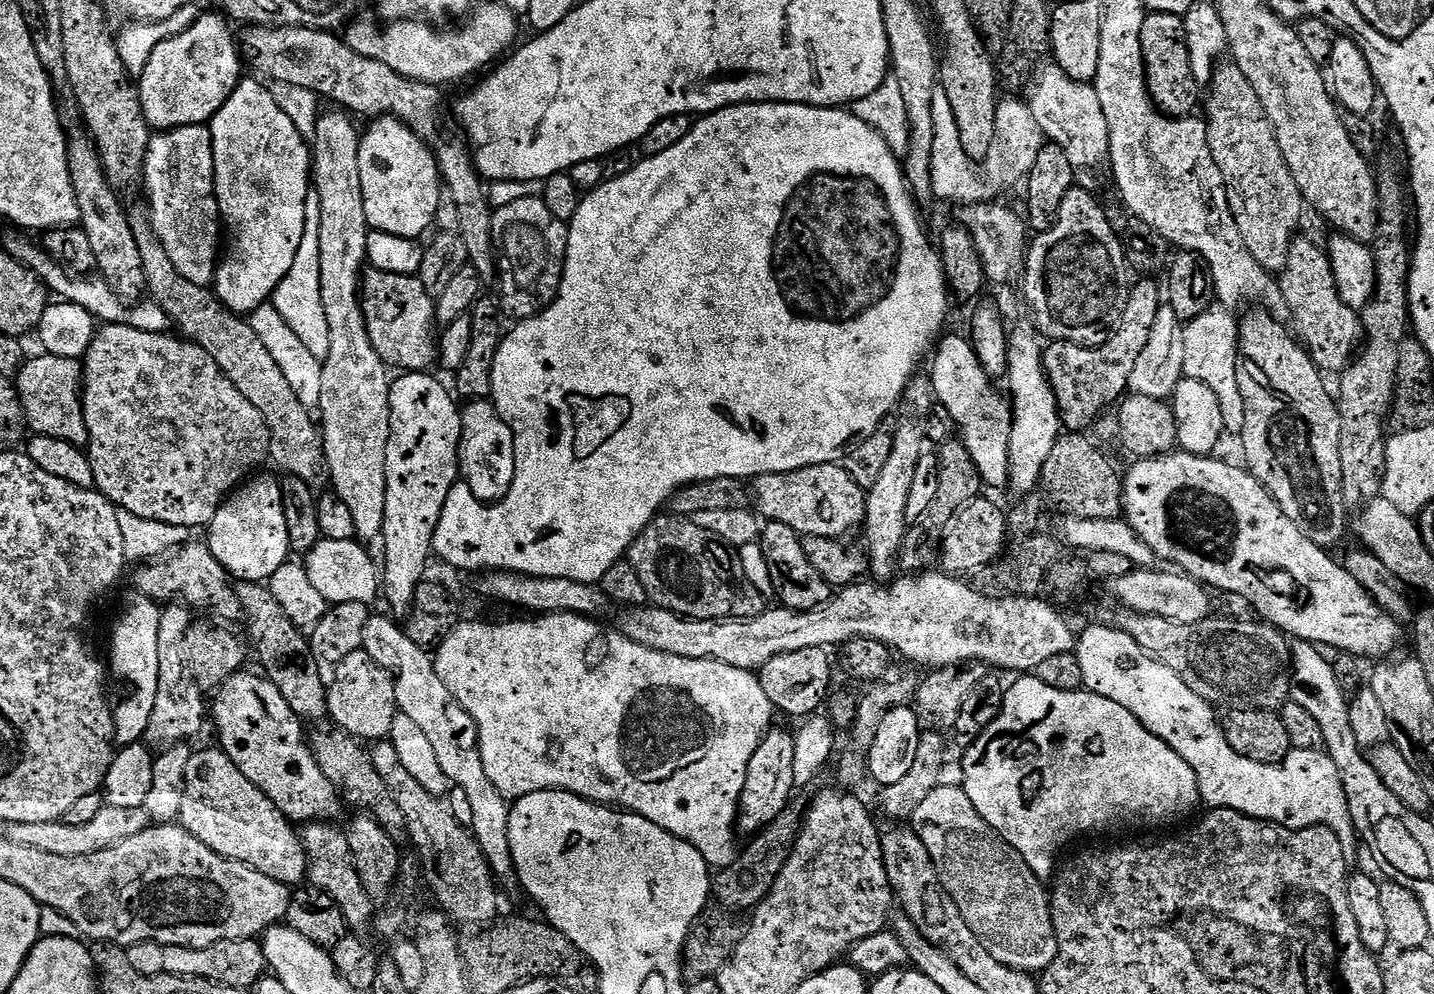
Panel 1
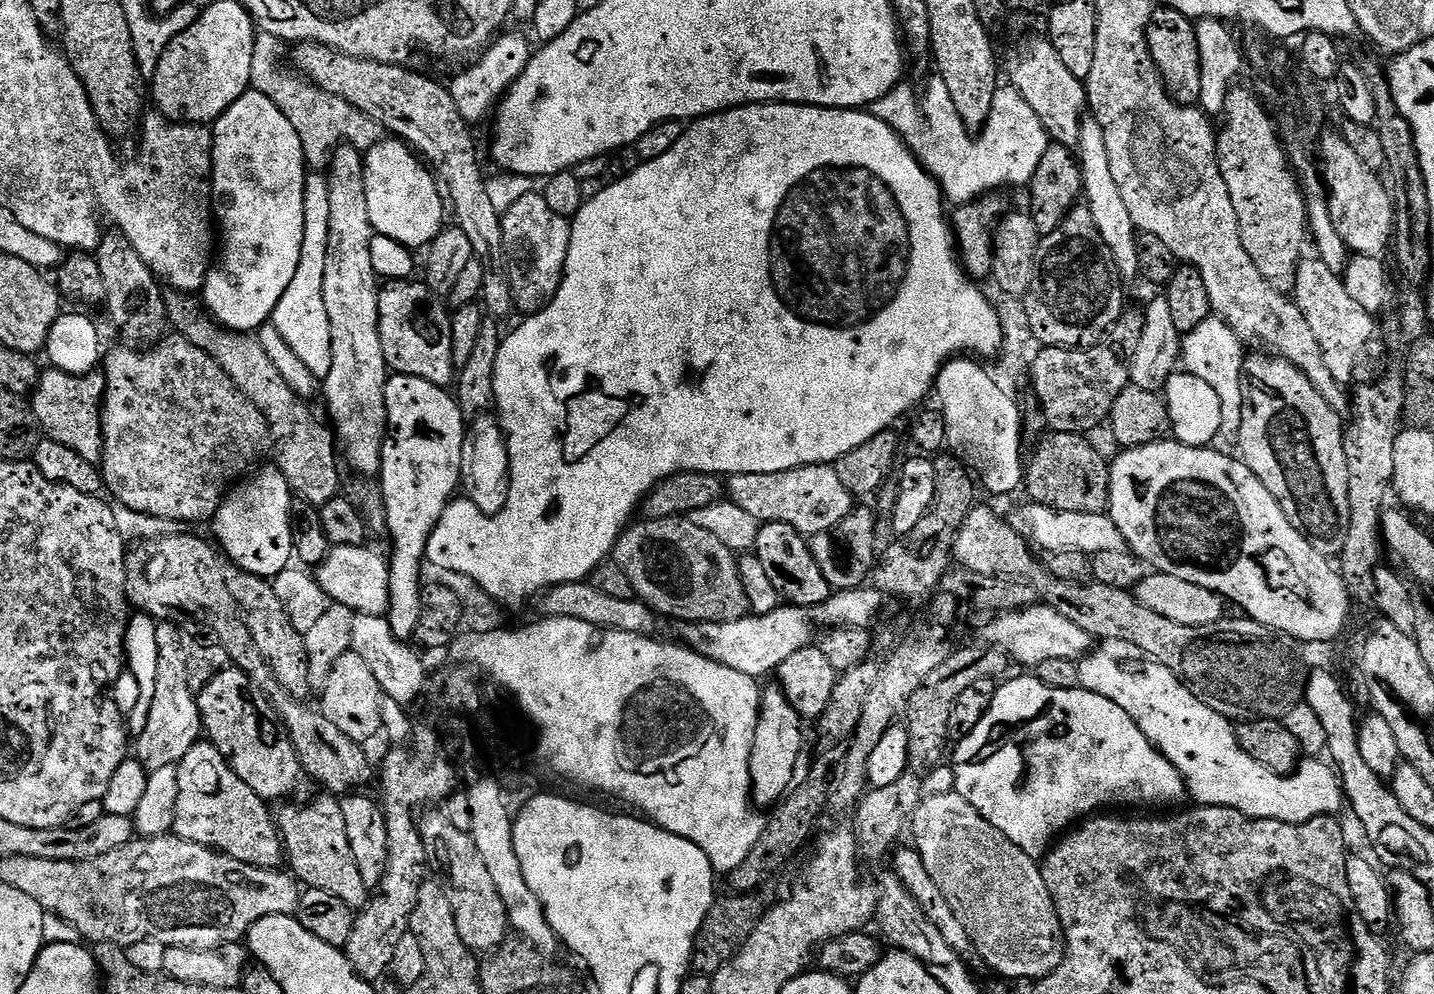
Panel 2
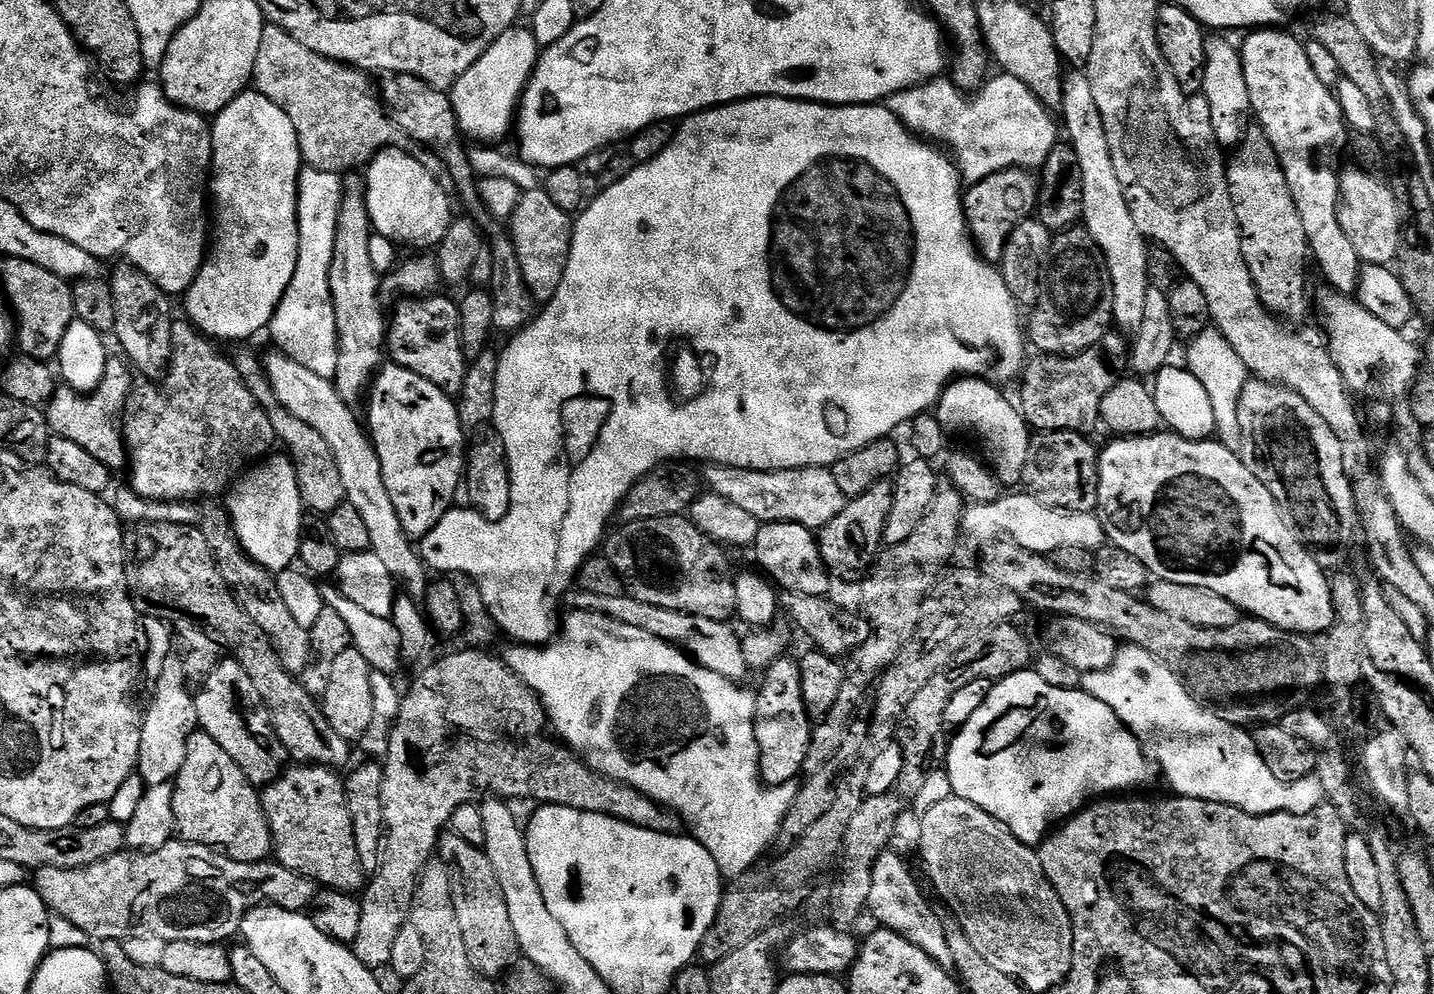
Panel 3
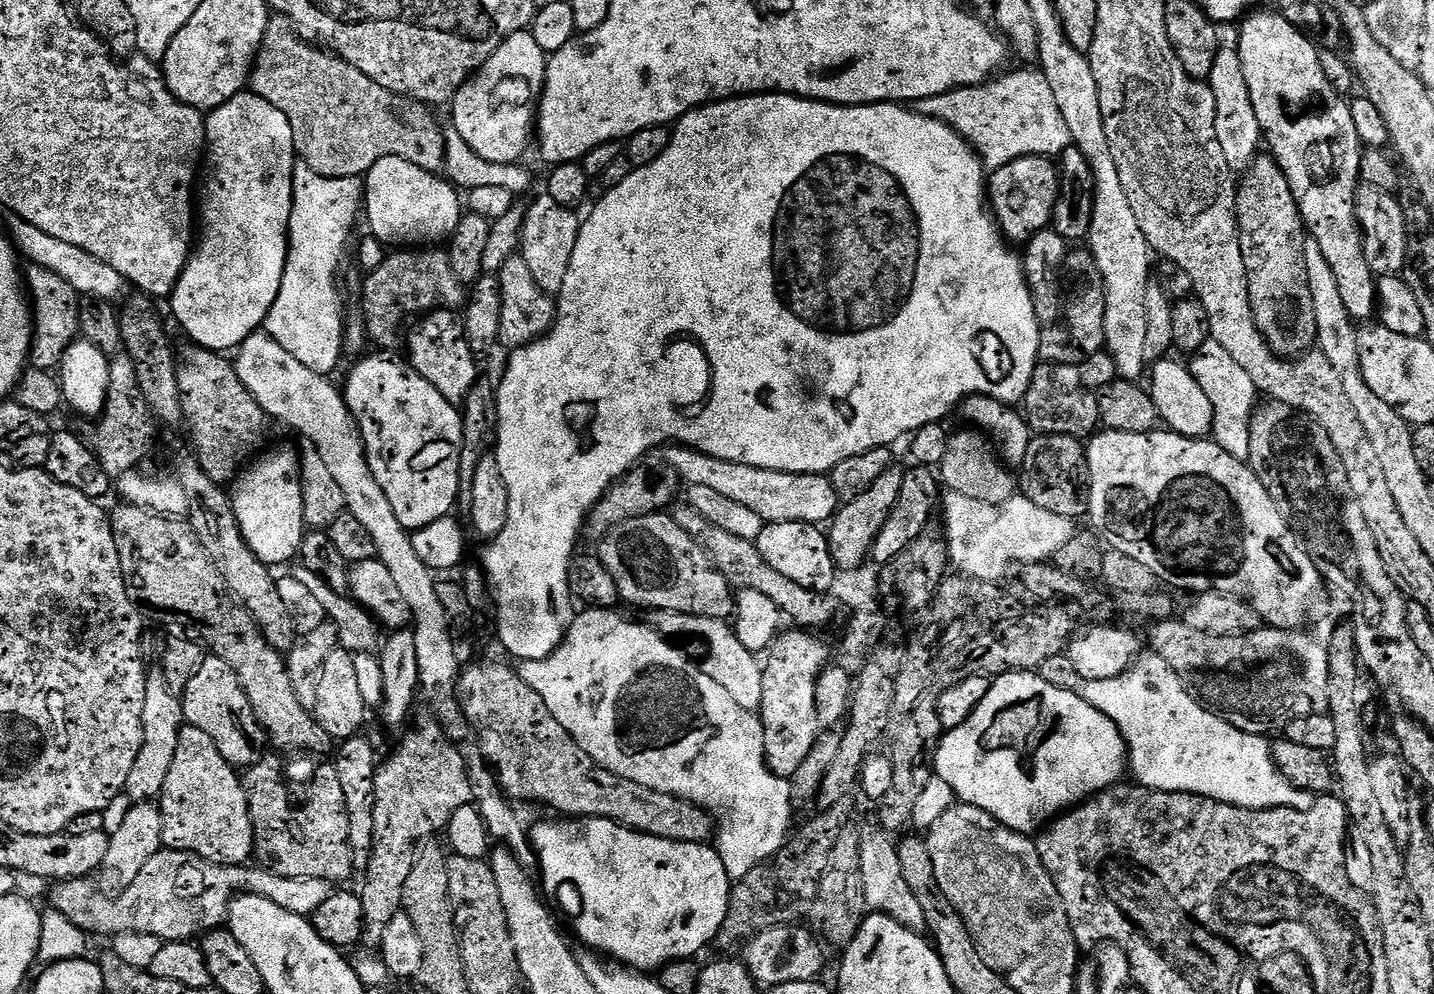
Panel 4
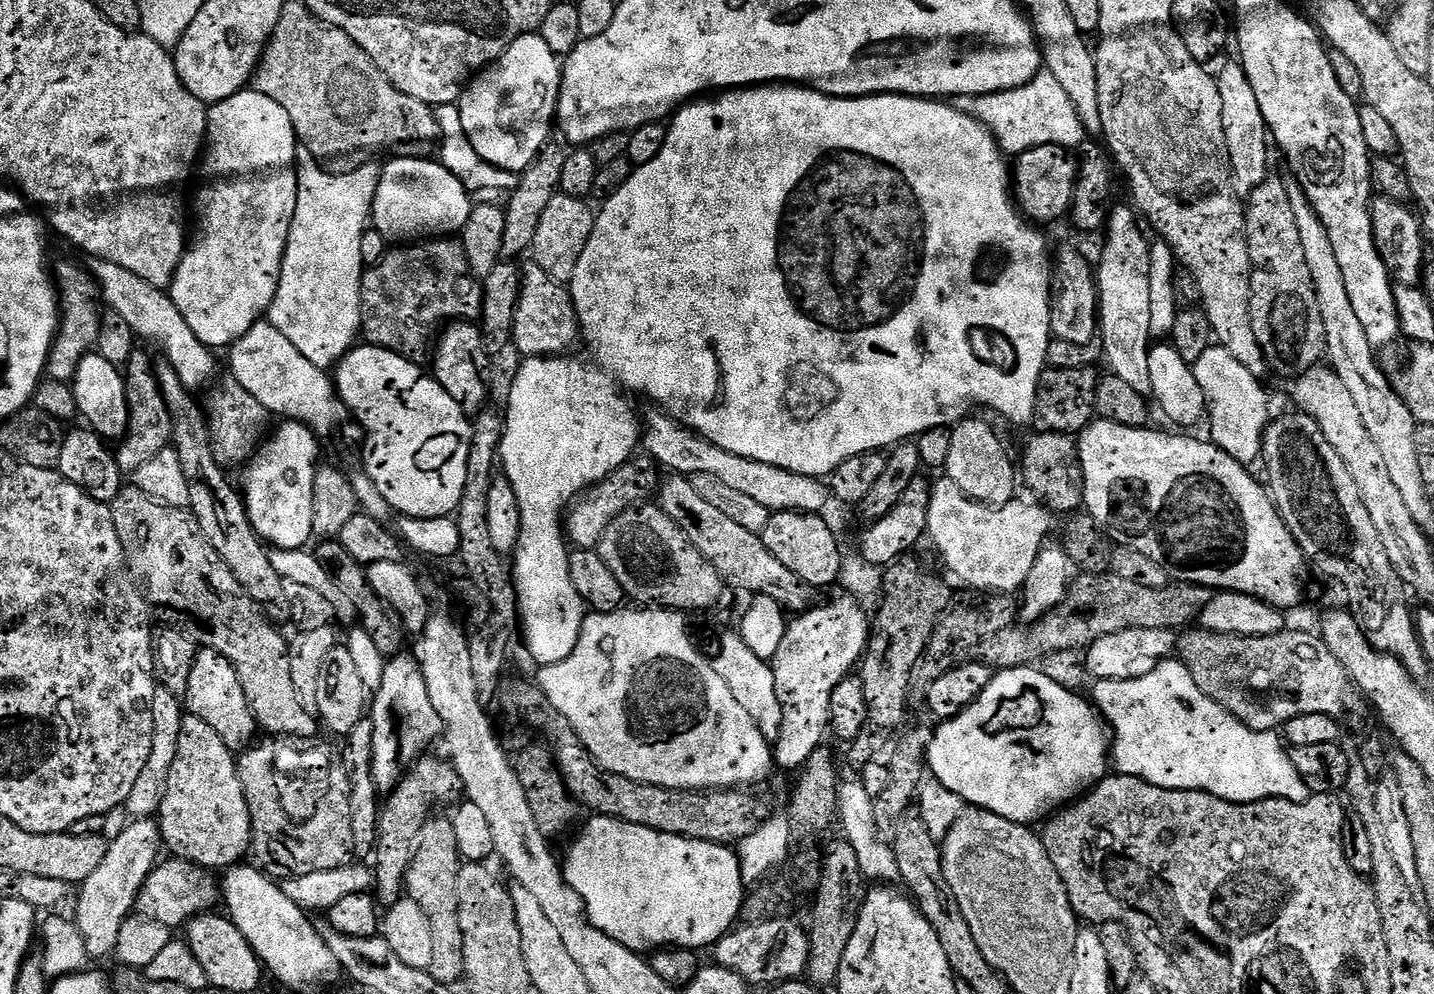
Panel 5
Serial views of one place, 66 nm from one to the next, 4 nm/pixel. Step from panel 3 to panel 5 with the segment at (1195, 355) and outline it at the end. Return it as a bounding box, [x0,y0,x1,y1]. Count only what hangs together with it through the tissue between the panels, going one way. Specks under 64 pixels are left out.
[1194,346,1270,466]

